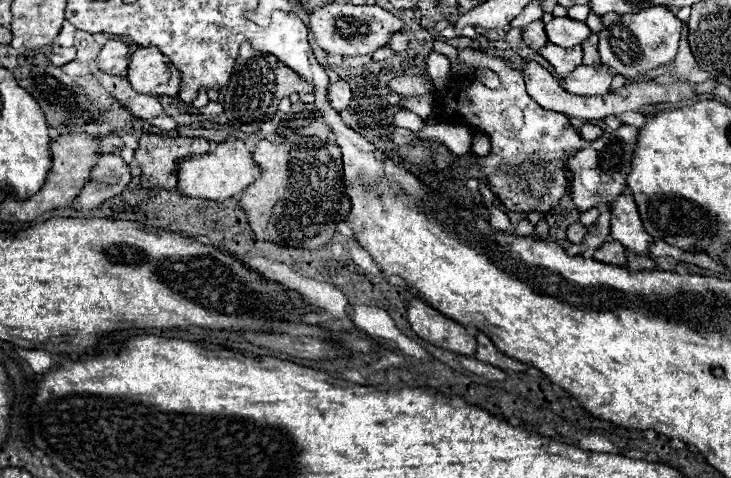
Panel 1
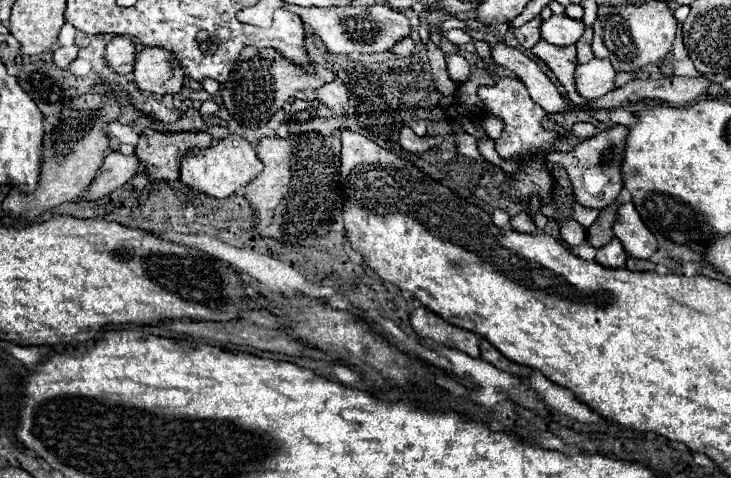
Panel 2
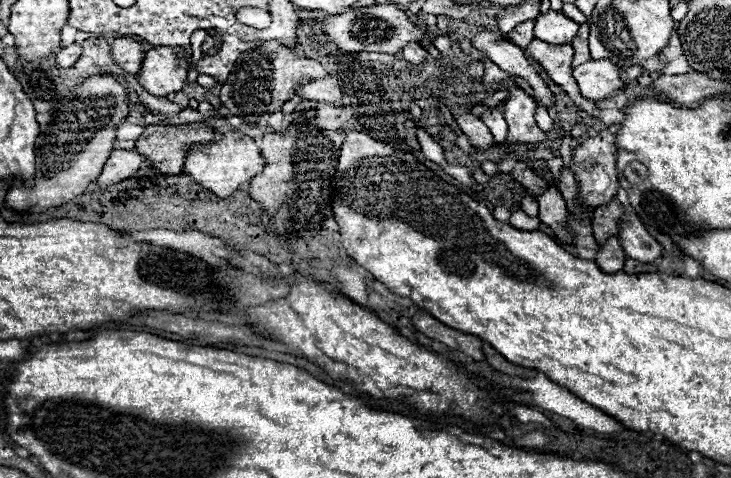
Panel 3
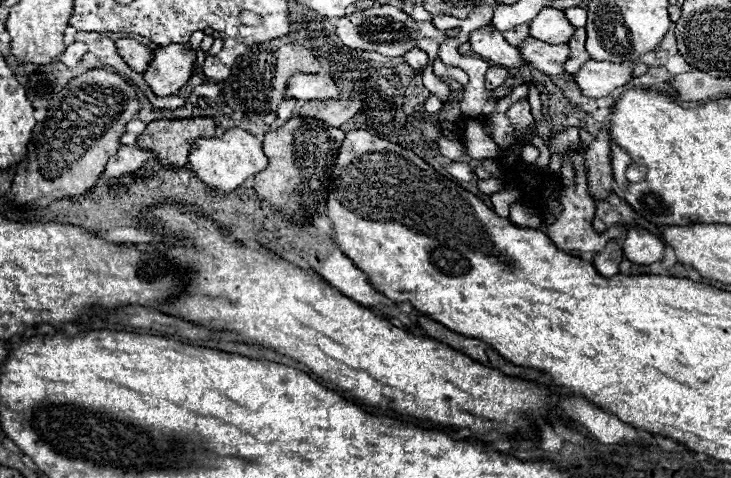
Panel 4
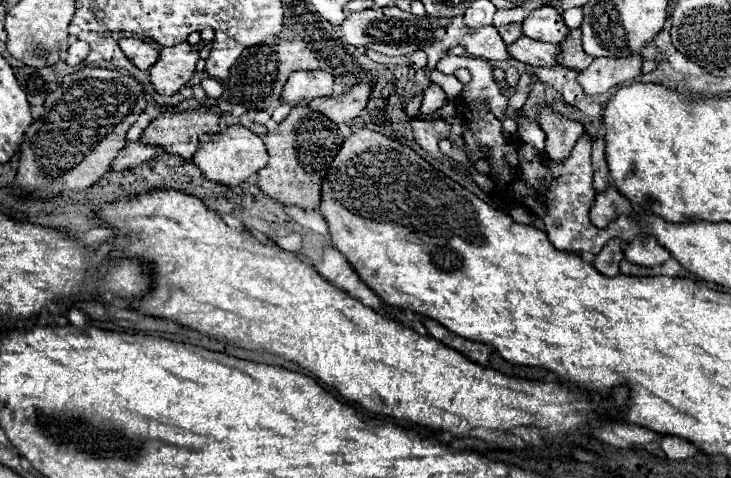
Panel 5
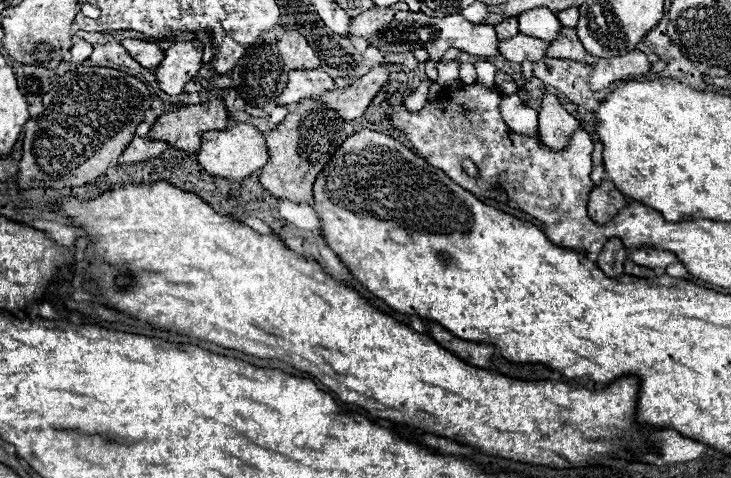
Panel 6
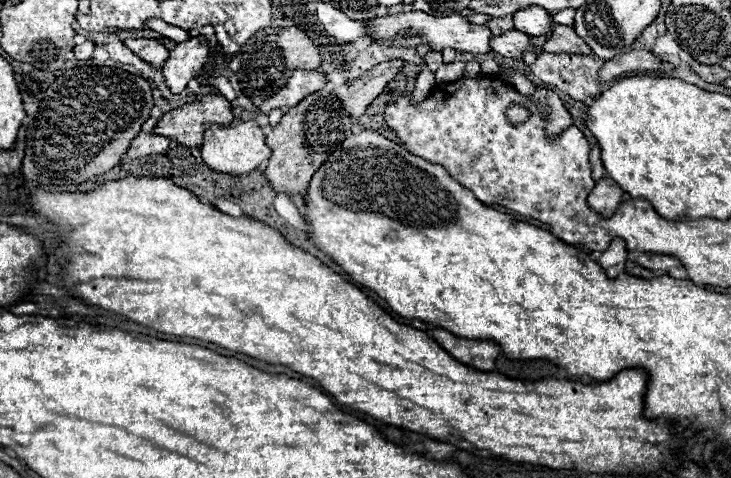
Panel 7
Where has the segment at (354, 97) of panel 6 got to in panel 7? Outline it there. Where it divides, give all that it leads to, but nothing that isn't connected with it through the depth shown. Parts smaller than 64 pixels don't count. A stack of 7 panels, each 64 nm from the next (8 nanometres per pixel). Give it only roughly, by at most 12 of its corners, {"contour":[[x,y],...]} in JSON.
{"contour":[[390,60],[334,90],[352,118],[396,78],[406,62]]}

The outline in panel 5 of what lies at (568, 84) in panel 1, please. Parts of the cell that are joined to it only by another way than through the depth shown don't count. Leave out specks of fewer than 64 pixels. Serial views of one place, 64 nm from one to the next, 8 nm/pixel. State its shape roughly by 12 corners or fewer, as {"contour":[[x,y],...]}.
{"contour":[[642,56],[596,58],[580,76],[602,94],[642,74]]}

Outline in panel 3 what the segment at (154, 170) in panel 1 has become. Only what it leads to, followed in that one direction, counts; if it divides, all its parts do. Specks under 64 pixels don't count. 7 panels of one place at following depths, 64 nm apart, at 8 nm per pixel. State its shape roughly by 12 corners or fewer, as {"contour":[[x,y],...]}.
{"contour":[[200,124],[146,126],[136,150],[158,172],[182,172],[190,144],[212,142]]}

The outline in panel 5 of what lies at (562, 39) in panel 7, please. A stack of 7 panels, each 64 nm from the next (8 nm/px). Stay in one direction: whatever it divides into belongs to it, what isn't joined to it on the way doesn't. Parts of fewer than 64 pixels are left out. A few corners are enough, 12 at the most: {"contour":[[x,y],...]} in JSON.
{"contour":[[570,28],[556,62],[584,70],[594,60],[582,50],[582,32]]}

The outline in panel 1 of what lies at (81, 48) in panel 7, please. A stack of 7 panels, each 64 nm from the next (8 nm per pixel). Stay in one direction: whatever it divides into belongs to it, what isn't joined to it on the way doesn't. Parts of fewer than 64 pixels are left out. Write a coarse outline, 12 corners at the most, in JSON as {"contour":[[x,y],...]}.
{"contour":[[54,46],[50,62],[64,66],[76,58],[76,48]]}

